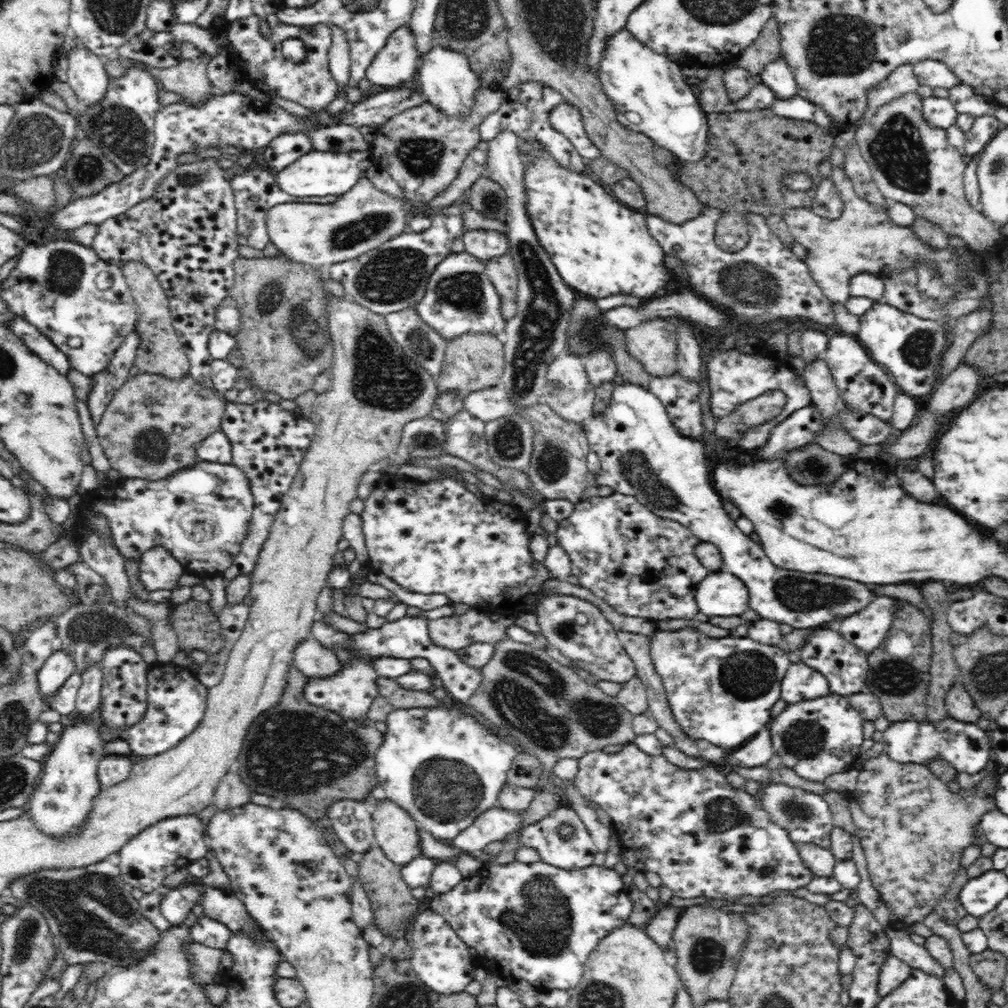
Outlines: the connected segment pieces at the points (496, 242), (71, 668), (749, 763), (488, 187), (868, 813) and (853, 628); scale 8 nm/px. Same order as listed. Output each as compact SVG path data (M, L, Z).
M468 230L462 235L466 252L482 262L490 262L507 254L510 246L504 233L496 230Z
M58 650L50 654L48 660L43 663L42 669L38 672L38 685L40 695L44 699L54 694L68 678L76 673L75 656L67 650Z
M768 728L760 730L748 743L732 750L726 758L729 766L742 766L744 768L761 767L767 764L772 756L771 732Z
M478 178L468 190L469 204L480 214L506 224L508 204L506 192L500 184L488 178Z
M884 752L865 761L858 771L858 784L856 790L852 791L849 809L866 857L872 886L879 892L886 908L892 910L896 921L910 925L922 923L950 888L960 867L964 848L986 842L984 836L976 830L987 810L997 810L993 806L994 790L998 784L996 776L994 772L988 772L973 790L961 789L958 794L954 794L927 766L897 763Z
M874 596L860 612L845 617L835 624L836 630L848 642L866 654L877 650L884 643L892 626L897 600L887 596Z

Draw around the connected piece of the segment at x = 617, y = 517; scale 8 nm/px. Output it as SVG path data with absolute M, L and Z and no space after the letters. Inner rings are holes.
M614 491L611 495L606 497L592 497L591 499L580 500L572 514L558 522L557 530L555 531L557 544L559 544L567 553L571 562L571 574L578 576L579 585L592 591L598 598L602 598L604 602L607 602L618 614L624 616L640 617L648 619L649 621L657 622L659 620L666 620L667 618L694 618L695 614L699 611L697 602L695 601L696 589L703 578L708 576L710 571L702 566L699 558L696 556L695 548L702 541L694 538L692 531L686 528L684 525L677 523L676 521L662 518L652 511L648 510L648 507L644 506L636 497L630 495L621 495Z

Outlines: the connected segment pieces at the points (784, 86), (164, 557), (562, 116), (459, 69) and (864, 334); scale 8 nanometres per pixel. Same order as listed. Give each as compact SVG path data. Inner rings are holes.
M784 56L769 62L759 75L776 99L788 100L798 95L792 69L786 63Z
M162 545L144 552L140 563L139 582L148 592L173 590L180 576L186 572L184 565L176 560Z
M560 99L549 114L549 121L554 130L561 132L574 145L583 159L601 156L598 147L589 139L580 111L576 107L569 106Z
M436 44L422 56L417 80L420 80L420 90L427 102L448 115L465 115L471 107L473 93L482 87L464 55Z
M878 302L859 316L859 323L856 339L868 348L871 359L891 373L895 384L904 394L920 402L926 401L940 383L937 382L940 362L950 345L948 330L943 323L918 318L895 306Z

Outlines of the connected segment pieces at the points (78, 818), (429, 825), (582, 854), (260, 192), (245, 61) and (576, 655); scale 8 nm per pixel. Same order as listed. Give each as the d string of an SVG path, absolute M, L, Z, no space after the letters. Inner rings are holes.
M76 722L74 726L65 727L43 764L37 788L28 802L30 808L26 811L43 832L60 837L79 827L89 812L92 800L103 790L97 770L99 762L106 756L98 728L92 722Z
M444 708L394 709L388 714L383 744L376 754L376 777L386 797L401 806L432 838L452 840L489 808L496 807L518 748L512 740L490 734L480 722L460 710Z
M569 804L560 805L543 819L524 827L519 834L519 843L520 846L534 848L540 855L541 862L563 869L584 868L585 865L594 865L593 860L597 853L596 845L579 817L579 813ZM562 824L576 826L574 834L568 840L562 838L558 831L562 828Z
M238 167L235 176L236 178L233 178L231 184L234 194L235 208L237 211L237 240L240 245L249 246L259 251L262 251L268 244L269 239L265 217L270 208L273 208L278 204L290 202L331 204L338 200L338 197L334 196L291 197L277 187L277 179L275 178L273 171L261 170L258 167L252 170Z
M269 14L266 22L271 27L272 33L269 37L260 35L260 17L252 15L231 21L227 29L228 51L230 61L234 70L239 66L246 66L246 72L240 82L249 82L258 90L271 95L280 96L284 100L298 102L302 106L312 110L328 108L331 102L339 94L336 79L329 71L329 58L327 55L331 45L331 30L326 24L316 24L312 28L301 26L290 26L280 22L276 14ZM286 38L298 38L304 42L306 47L306 60L302 62L292 62L283 54L281 44Z
M556 595L544 598L536 607L538 611L534 613L544 641L559 650L574 666L600 680L620 685L637 677L634 662L627 656L617 631L598 605L583 597Z

